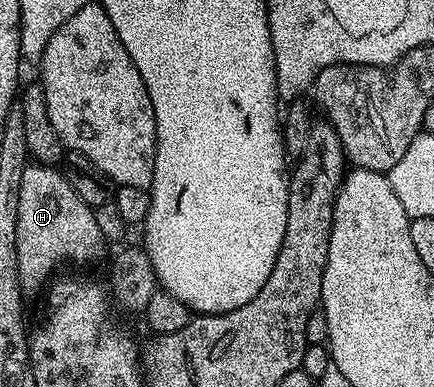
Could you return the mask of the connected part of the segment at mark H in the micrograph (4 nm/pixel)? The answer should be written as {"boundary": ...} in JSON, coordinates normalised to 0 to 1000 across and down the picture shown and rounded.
{"boundary":[[[94,419],[62,421],[55,439],[55,463],[46,470],[46,532],[37,543],[37,656],[41,659],[41,674],[46,677],[46,708],[51,711],[53,736],[69,739],[69,734],[97,734],[106,721],[118,721],[115,700],[131,687],[141,672],[198,672],[205,661],[217,661],[226,651],[226,638],[240,630],[235,607],[230,605],[230,584],[221,584],[221,563],[217,561],[217,537],[210,530],[198,530],[198,517],[177,496],[175,488],[161,478],[161,465],[143,444],[131,444],[131,432],[113,424],[99,424]]]}

